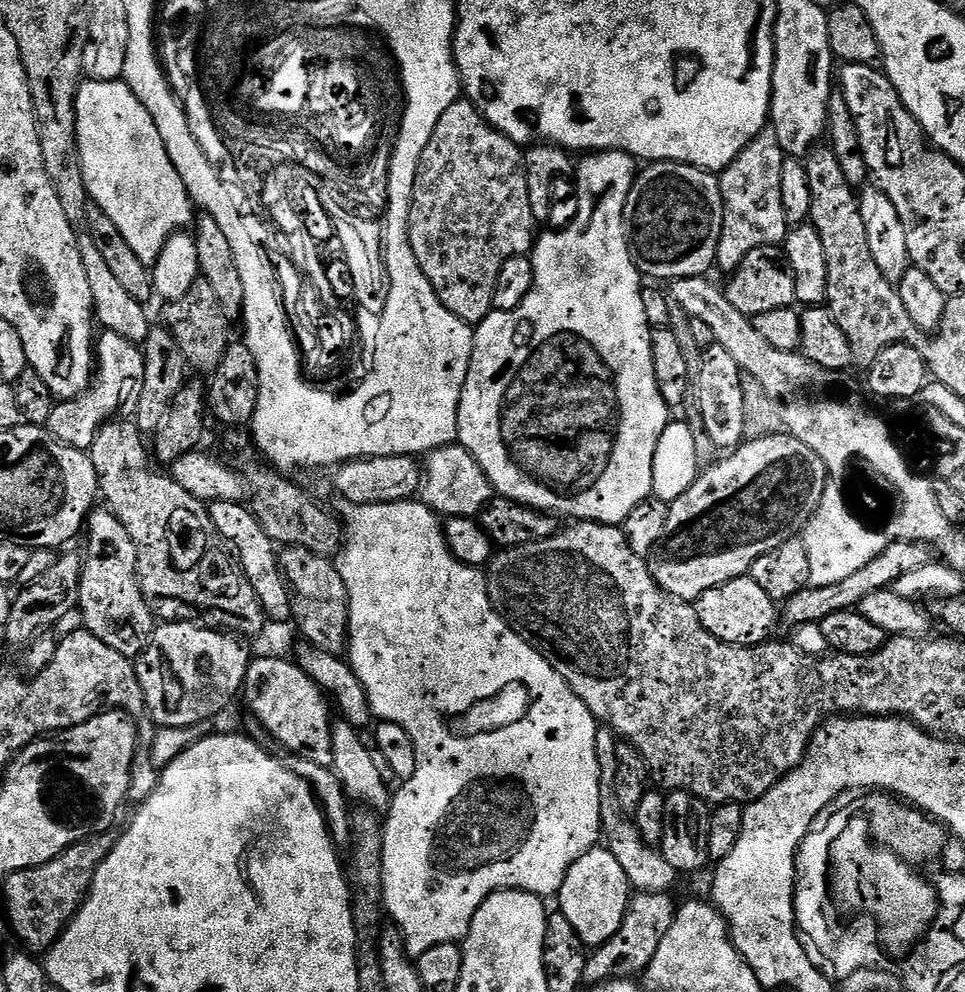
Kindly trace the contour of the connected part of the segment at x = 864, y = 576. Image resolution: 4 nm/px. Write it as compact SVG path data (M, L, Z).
M893 539L876 558L862 567L862 570L855 571L850 578L845 578L842 582L830 586L806 587L798 594L794 594L794 598L783 601L783 623L785 620L792 628L798 627L799 624L819 625L820 621L830 618L830 614L855 609L862 602L862 598L866 598L866 594L874 594L874 590L891 588L898 578L933 563L933 560L934 552L929 545L919 540Z

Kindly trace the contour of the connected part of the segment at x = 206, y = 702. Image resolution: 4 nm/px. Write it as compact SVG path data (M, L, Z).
M177 619L175 623L176 624L161 623L152 634L151 647L154 650L143 652L135 661L138 682L144 691L144 708L146 709L146 712L149 712L149 714L152 715L152 720L154 722L153 725L155 725L156 728L194 728L197 726L204 726L204 723L206 723L207 720L212 720L219 714L219 712L226 711L227 708L231 706L232 699L234 699L235 696L237 699L237 697L241 695L244 686L244 679L248 673L248 665L250 663L248 648L244 645L247 643L245 643L239 635L229 634L223 630L217 630L214 628L206 628L203 623L200 622L189 622L187 620Z

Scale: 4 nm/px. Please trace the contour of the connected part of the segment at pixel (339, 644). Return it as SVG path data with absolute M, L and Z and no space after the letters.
M288 546L279 553L280 568L290 589L292 620L300 627L307 643L326 650L326 654L341 655L348 646L350 602L346 582L342 582L339 567L329 557L314 554L302 546Z

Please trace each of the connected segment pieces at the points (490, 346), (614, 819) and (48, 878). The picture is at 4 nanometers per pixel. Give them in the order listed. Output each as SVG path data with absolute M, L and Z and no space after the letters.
M597 152L594 160L600 164L592 164L589 168L584 168L580 173L575 173L577 184L576 188L580 191L580 209L576 212L576 221L569 226L565 232L548 232L544 237L537 239L534 244L534 251L531 253L532 265L534 266L534 278L536 285L530 290L530 294L526 294L526 298L522 302L522 306L518 306L509 312L493 311L487 316L482 323L475 325L472 333L472 357L470 358L470 366L466 374L466 382L462 386L462 398L458 406L458 430L460 431L458 443L466 450L470 450L470 454L478 462L478 466L482 466L482 470L486 474L486 478L490 478L493 489L499 495L505 496L508 500L518 502L527 508L537 508L539 512L547 512L555 514L557 517L569 516L572 522L591 522L594 524L614 524L623 525L624 519L634 510L634 506L638 506L642 501L652 496L652 479L654 478L654 450L658 450L658 438L662 438L662 430L666 430L666 426L670 422L670 409L668 403L662 398L662 394L658 394L658 382L654 382L654 358L652 357L652 328L646 318L646 310L642 310L642 273L636 267L636 263L632 260L632 247L628 244L628 227L624 224L624 207L626 206L626 198L628 197L628 189L630 187L630 178L635 177L638 172L638 164L633 157L627 152Z
M607 726L597 727L596 753L598 754L598 766L600 767L600 827L603 843L610 850L610 854L614 854L614 858L618 858L622 870L626 870L629 885L637 893L671 893L673 891L672 887L678 880L678 874L674 870L674 866L670 866L670 862L666 862L666 858L659 850L643 840L638 826L630 819L629 813L620 807L616 797L614 778L618 774L617 743L618 737L611 728Z
M103 832L101 836L91 836L81 844L73 844L64 851L58 860L43 864L37 868L27 868L14 874L2 886L4 904L8 907L8 924L12 932L28 950L47 950L59 940L64 929L76 916L76 911L84 904L96 871L105 858L114 850L117 837L112 832Z

